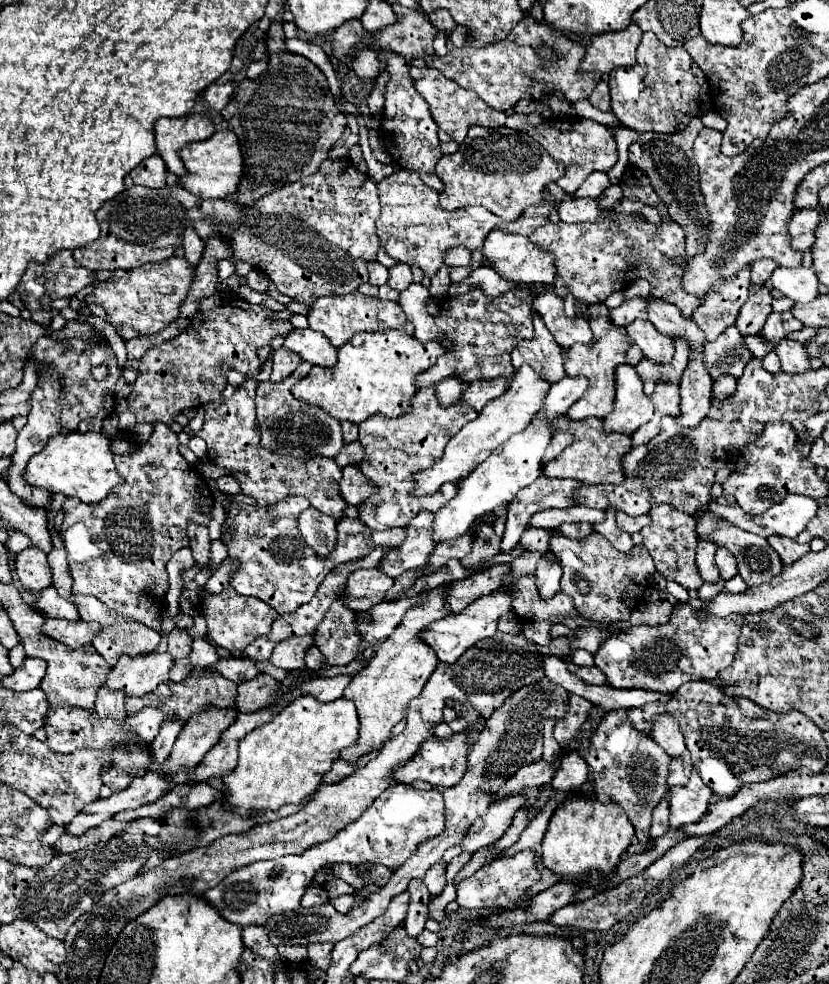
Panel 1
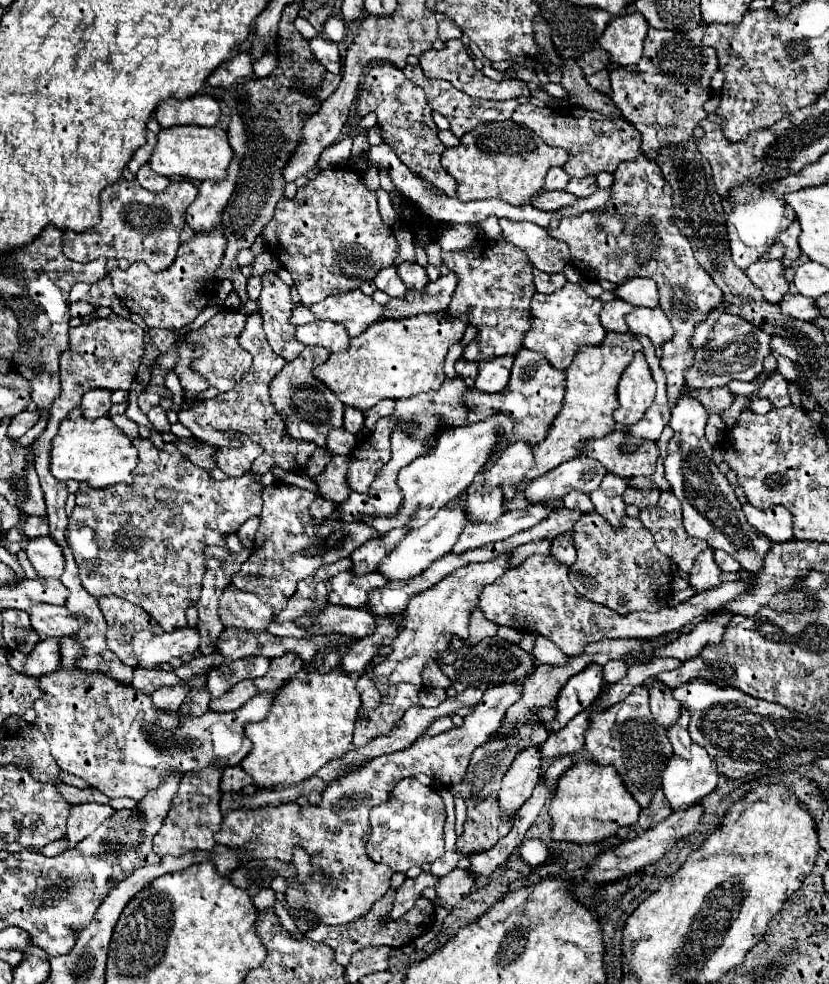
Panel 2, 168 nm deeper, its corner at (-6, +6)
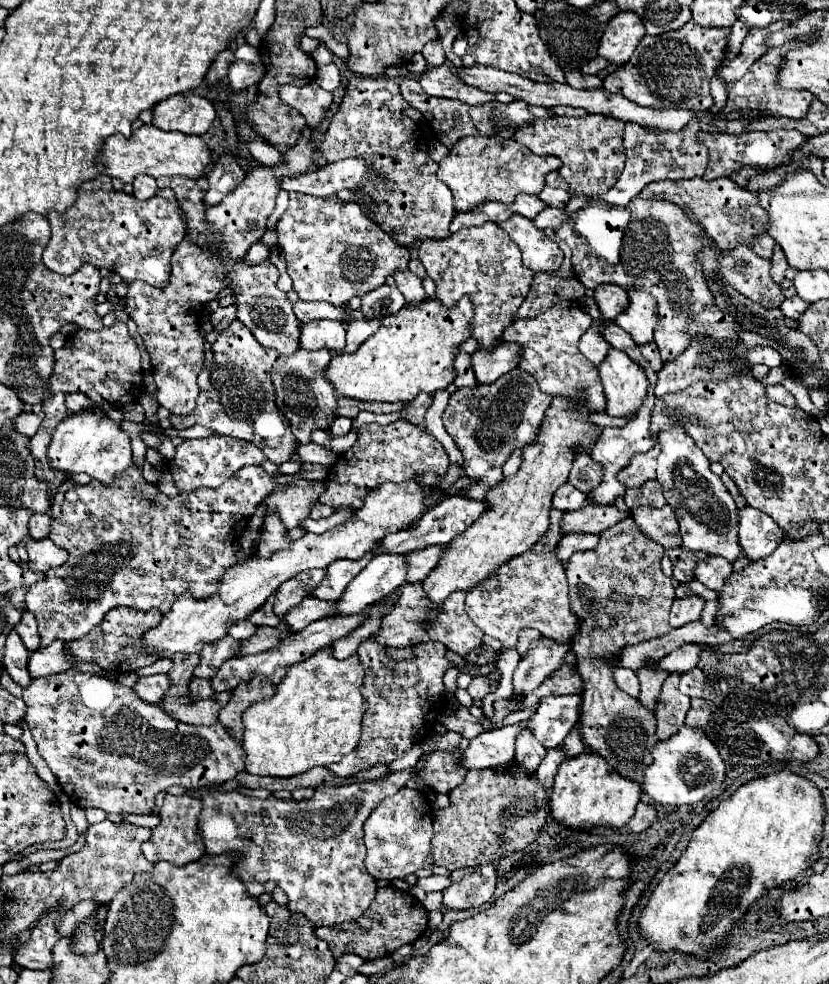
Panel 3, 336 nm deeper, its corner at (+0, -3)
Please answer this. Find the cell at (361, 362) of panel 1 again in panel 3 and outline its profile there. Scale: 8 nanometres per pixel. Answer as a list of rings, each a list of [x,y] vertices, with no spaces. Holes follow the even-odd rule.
[[[465,296],[459,304],[447,308],[437,298],[427,298],[421,304],[407,304],[401,312],[387,316],[381,320],[379,330],[367,338],[357,352],[353,354],[339,354],[331,358],[329,368],[325,370],[327,380],[335,386],[337,394],[365,400],[365,402],[411,402],[419,392],[437,392],[445,390],[455,380],[455,356],[459,354],[459,344],[463,344],[471,336],[471,318],[473,318],[473,304]]]

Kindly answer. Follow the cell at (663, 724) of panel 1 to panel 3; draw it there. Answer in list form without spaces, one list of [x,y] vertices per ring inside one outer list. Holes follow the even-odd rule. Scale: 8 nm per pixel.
[[[647,662],[645,668],[637,670],[637,676],[641,682],[641,698],[639,700],[645,708],[649,708],[653,712],[653,708],[657,706],[657,696],[661,692],[661,684],[667,680],[669,674],[659,670],[655,662]]]

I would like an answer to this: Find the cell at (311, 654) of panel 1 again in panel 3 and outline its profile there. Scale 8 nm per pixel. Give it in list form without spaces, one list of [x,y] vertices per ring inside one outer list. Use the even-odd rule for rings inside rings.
[[[243,620],[241,624],[233,624],[233,628],[227,630],[229,636],[233,636],[235,640],[247,640],[257,632],[257,626],[253,626],[249,620]]]

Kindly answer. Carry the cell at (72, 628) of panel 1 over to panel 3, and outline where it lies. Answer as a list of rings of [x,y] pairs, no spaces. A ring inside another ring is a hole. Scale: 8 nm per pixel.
[[[27,610],[21,618],[21,622],[15,626],[15,632],[21,636],[25,648],[29,652],[39,648],[39,632],[37,632],[37,622],[33,620],[33,614]]]

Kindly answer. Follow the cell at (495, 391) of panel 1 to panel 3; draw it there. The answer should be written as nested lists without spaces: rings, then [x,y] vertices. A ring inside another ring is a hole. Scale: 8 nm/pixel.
[[[499,342],[491,350],[477,348],[471,354],[473,370],[479,384],[489,384],[499,376],[503,376],[505,372],[517,368],[519,358],[521,358],[521,346],[515,342]]]

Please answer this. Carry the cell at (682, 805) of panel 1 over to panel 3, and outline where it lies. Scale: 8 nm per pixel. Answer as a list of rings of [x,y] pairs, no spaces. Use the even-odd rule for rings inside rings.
[[[681,724],[671,738],[657,742],[651,748],[651,756],[653,762],[645,768],[641,788],[659,804],[681,806],[705,800],[721,788],[727,772],[727,766],[709,734],[703,728],[689,728],[687,724]]]

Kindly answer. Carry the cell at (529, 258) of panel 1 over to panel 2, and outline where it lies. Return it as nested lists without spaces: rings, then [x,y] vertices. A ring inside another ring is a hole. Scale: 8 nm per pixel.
[[[499,219],[503,239],[521,249],[529,261],[545,273],[561,273],[563,267],[569,263],[569,247],[567,243],[553,239],[547,231],[535,223]]]

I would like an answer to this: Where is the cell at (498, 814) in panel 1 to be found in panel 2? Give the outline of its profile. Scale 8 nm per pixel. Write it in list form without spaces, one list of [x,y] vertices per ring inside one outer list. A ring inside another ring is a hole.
[[[529,747],[515,757],[499,789],[499,807],[507,817],[513,817],[517,809],[531,797],[541,779],[541,769],[539,749],[535,747]]]

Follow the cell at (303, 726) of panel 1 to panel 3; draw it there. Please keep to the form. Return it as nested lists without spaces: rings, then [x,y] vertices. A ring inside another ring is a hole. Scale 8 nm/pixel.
[[[321,648],[311,658],[297,662],[287,668],[287,676],[275,686],[275,694],[269,700],[261,700],[251,704],[245,710],[243,726],[245,726],[245,738],[243,738],[243,750],[247,752],[245,766],[251,774],[259,776],[297,776],[313,766],[325,766],[341,760],[347,752],[353,752],[357,748],[359,736],[361,736],[361,720],[367,710],[367,702],[361,696],[361,684],[365,678],[365,670],[361,666],[361,660],[357,654],[337,660],[333,656],[331,648]]]

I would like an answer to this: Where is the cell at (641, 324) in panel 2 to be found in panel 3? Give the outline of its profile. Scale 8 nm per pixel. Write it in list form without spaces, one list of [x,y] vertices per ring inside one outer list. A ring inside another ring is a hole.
[[[631,288],[629,306],[615,318],[615,322],[633,338],[635,344],[647,344],[653,340],[657,326],[657,308],[653,296],[643,288]]]

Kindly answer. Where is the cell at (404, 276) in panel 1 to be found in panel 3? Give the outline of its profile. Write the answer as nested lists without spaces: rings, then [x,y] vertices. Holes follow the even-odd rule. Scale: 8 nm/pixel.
[[[405,270],[405,272],[395,272],[393,274],[395,282],[397,282],[397,288],[403,292],[405,300],[411,302],[411,304],[419,304],[427,298],[423,286],[421,286],[421,278],[417,278],[411,270]]]

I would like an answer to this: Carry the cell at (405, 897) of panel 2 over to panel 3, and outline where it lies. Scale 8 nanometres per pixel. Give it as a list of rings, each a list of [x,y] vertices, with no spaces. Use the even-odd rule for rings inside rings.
[[[427,876],[427,878],[419,878],[417,886],[427,890],[427,892],[441,892],[451,884],[449,876]]]

